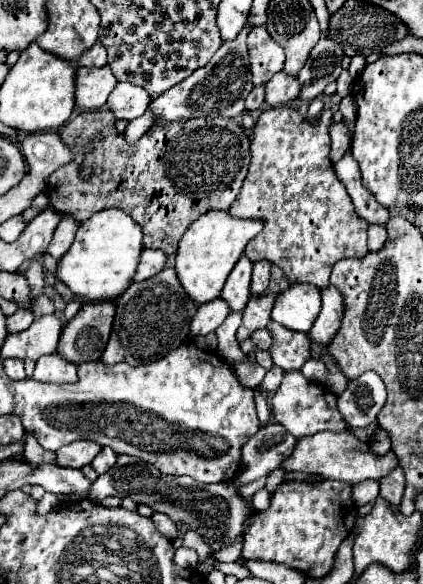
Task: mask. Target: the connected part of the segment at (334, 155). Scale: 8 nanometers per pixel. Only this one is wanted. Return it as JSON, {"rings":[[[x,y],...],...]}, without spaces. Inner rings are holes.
{"rings":[[[339,121],[339,123],[331,123],[331,129],[329,129],[329,135],[333,139],[333,145],[331,145],[331,161],[339,161],[339,157],[343,157],[343,153],[347,153],[347,149],[351,149],[351,137],[349,137],[349,129],[345,125],[345,121]]]}

